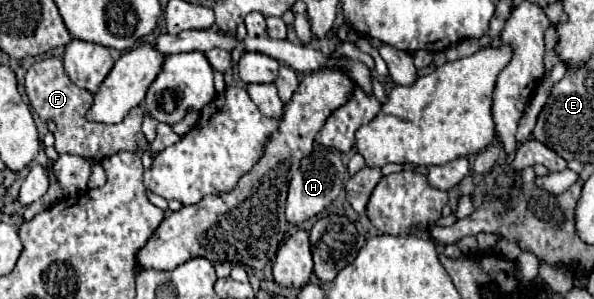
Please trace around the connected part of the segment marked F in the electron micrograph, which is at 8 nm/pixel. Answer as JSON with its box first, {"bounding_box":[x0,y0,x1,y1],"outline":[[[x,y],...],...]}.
{"bounding_box":[26,57,180,161],"outline":[[[46,57],[42,61],[36,61],[28,73],[26,73],[26,93],[30,97],[32,107],[38,111],[42,121],[54,121],[56,123],[56,151],[62,153],[70,153],[70,155],[78,155],[78,157],[86,157],[86,159],[94,159],[94,161],[102,161],[114,153],[118,153],[120,149],[132,149],[132,151],[150,151],[152,157],[156,157],[156,153],[160,153],[160,149],[166,149],[168,145],[174,145],[176,141],[180,141],[180,135],[176,135],[172,131],[170,125],[160,123],[158,125],[158,133],[154,141],[146,141],[140,125],[142,125],[142,117],[144,111],[142,107],[134,107],[128,117],[124,117],[124,121],[116,123],[116,125],[100,125],[94,121],[86,119],[88,109],[92,107],[92,93],[86,89],[76,87],[68,75],[64,73],[62,67],[62,59],[58,57]]]}

